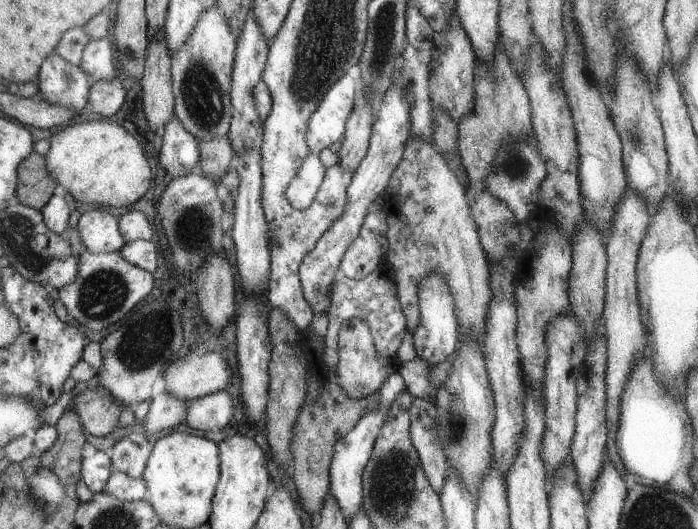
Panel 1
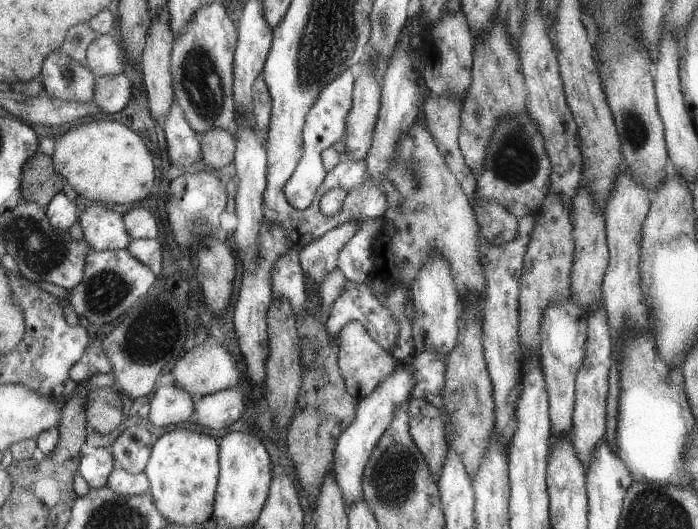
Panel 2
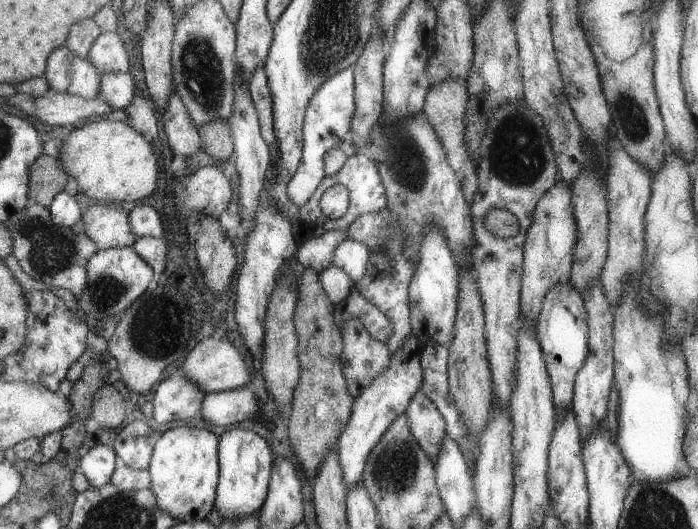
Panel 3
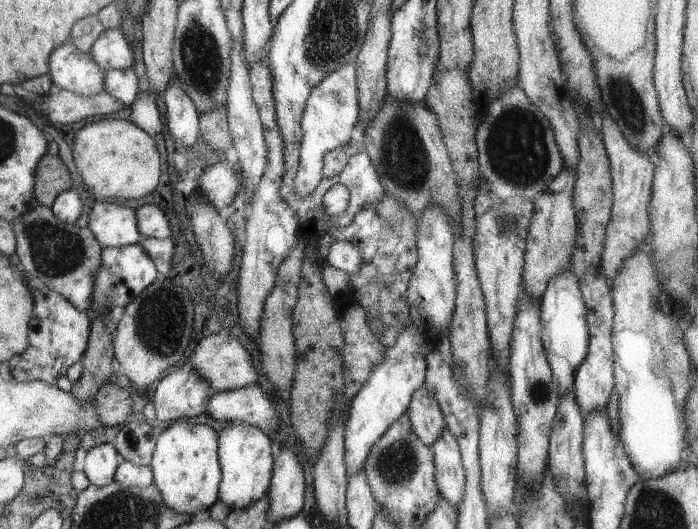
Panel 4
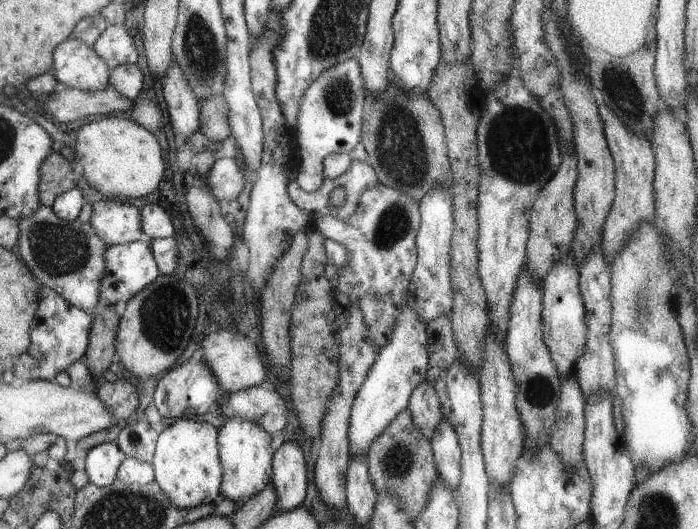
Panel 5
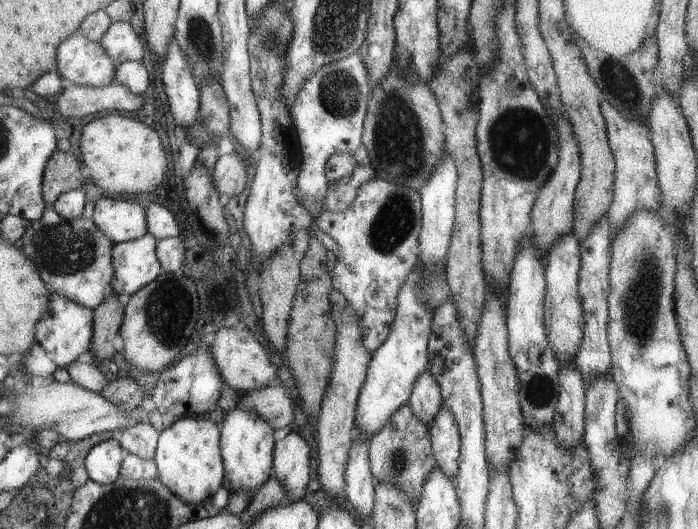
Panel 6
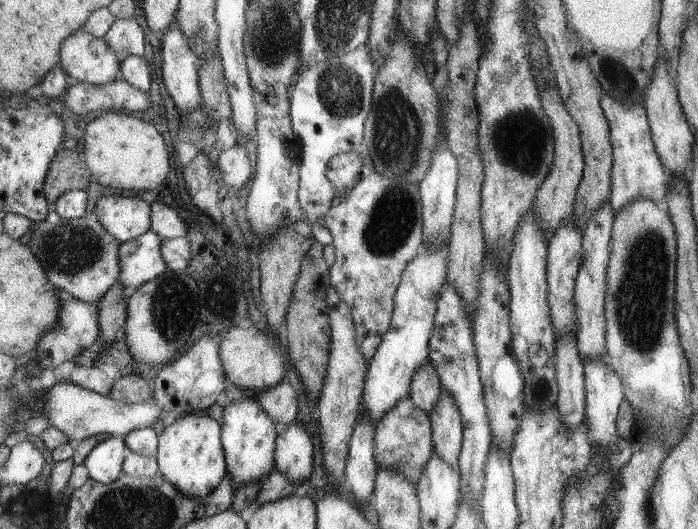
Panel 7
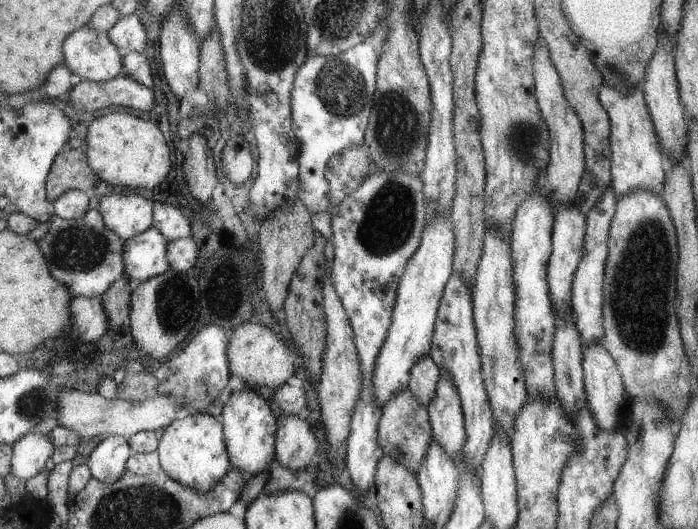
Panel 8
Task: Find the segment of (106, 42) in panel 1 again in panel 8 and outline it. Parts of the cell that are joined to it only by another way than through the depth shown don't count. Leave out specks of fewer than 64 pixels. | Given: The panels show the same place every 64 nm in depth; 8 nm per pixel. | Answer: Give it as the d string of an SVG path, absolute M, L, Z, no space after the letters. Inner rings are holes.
M135 14L119 18L115 22L115 26L107 30L107 36L119 48L121 56L127 56L131 52L141 54L145 50L145 44L147 44L145 26L139 22L139 18Z

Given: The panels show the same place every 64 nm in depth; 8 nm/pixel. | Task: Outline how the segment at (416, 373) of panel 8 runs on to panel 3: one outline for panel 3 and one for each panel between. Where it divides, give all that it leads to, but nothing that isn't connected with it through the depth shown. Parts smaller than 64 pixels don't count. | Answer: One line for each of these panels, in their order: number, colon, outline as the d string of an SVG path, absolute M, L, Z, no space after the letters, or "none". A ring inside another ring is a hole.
3: M415 392L415 398L411 400L407 412L407 422L411 428L411 434L427 450L429 460L435 464L435 456L439 452L439 444L445 438L445 420L437 412L431 400L427 400L427 394Z
4: M425 386L419 388L419 392L415 392L415 396L411 396L411 406L409 406L407 414L411 418L413 434L417 434L419 440L427 446L431 446L435 442L435 438L439 438L441 428L445 428L443 414L441 414L435 398L427 392Z
5: M423 380L413 390L407 410L411 412L413 424L419 428L419 432L423 432L427 440L431 440L435 434L435 428L443 420L443 412L441 412L441 400L437 398L437 392L427 380Z
6: M425 370L415 382L411 398L409 398L409 406L423 424L429 426L435 420L441 408L441 392L439 392L435 376L429 370Z
7: M427 362L423 364L413 380L411 380L411 394L409 398L413 400L413 404L423 410L423 412L431 412L433 406L439 402L439 396L441 396L441 382L439 382L439 376L435 372L435 368Z

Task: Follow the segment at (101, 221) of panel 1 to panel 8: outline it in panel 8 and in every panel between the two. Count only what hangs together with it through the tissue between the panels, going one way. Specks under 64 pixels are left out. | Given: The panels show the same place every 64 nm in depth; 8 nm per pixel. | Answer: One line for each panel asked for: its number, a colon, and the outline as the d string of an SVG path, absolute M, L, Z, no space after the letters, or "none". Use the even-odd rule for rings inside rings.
2: M93 204L91 208L85 208L85 212L79 214L77 218L83 230L83 240L95 252L127 250L127 244L131 244L131 234L127 234L123 214Z
3: M95 202L83 216L87 236L97 244L97 250L127 248L135 244L135 234L131 230L131 214L111 208L111 204Z
4: M97 200L91 206L87 228L99 238L99 246L103 248L127 248L145 240L145 236L139 234L137 210L119 206L115 200Z
5: M115 198L95 202L89 224L95 226L95 232L107 244L107 248L139 242L145 238L141 210L129 204L121 204L121 200Z
6: M99 198L91 220L113 244L139 240L147 234L147 212L135 200Z
7: M101 196L95 216L121 244L151 230L151 204L133 196Z
8: M101 192L99 208L107 228L117 232L125 242L133 236L139 236L155 224L153 220L153 202L141 198L137 192L129 194L109 194Z

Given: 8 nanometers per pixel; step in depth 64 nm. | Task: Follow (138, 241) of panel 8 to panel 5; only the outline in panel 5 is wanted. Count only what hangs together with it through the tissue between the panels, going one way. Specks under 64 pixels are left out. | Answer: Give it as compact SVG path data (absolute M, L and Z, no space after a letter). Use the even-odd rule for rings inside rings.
M145 238L139 242L107 248L105 260L107 260L107 274L103 276L103 282L101 282L99 302L105 302L109 306L115 306L119 300L129 302L135 294L139 294L143 288L147 288L153 280L159 278L157 268L155 268L157 260L151 252L151 244Z

